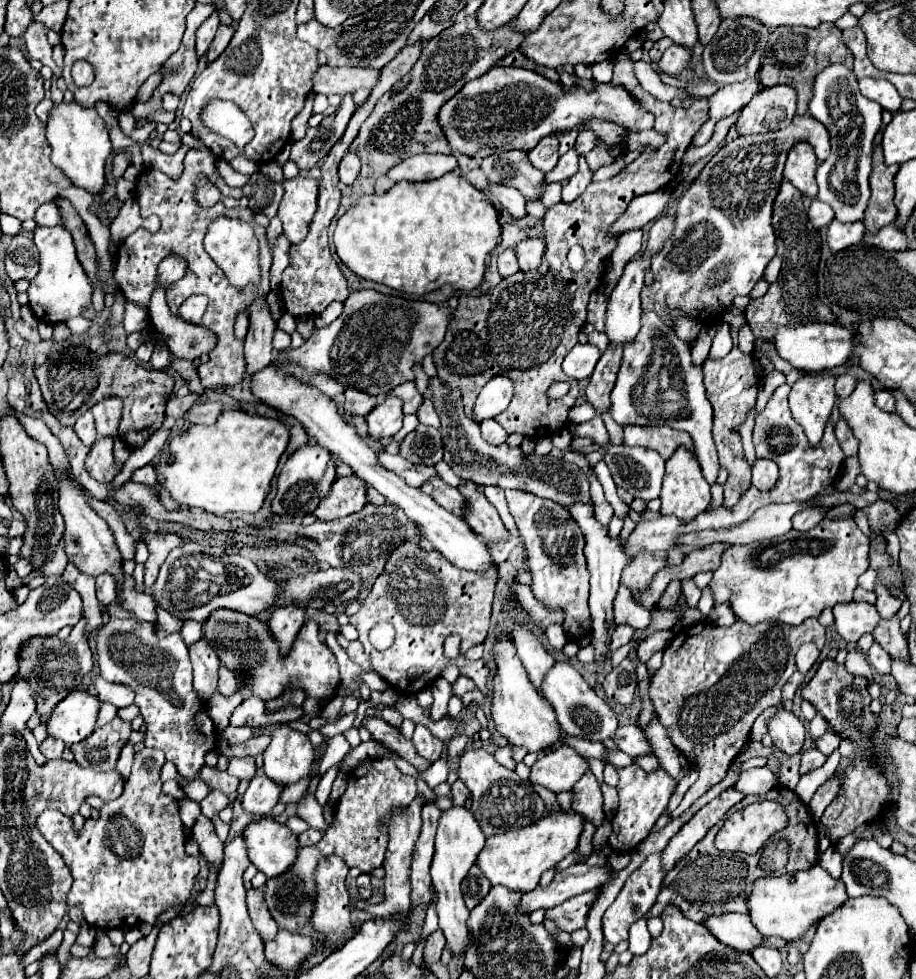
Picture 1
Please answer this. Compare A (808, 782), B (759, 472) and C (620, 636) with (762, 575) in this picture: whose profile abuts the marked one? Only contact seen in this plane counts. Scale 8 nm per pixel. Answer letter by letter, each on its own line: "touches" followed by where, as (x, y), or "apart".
A: apart
B: apart
C: apart

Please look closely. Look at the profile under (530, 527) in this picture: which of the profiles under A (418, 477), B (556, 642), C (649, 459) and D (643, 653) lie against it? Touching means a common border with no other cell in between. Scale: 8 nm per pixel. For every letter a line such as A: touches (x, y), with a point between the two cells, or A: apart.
A: apart
B: touches (562, 631)
C: apart
D: apart

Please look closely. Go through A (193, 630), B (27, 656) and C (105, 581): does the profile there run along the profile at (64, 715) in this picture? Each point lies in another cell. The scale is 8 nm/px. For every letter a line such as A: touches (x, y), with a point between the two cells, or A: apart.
A: apart
B: touches (51, 711)
C: apart

